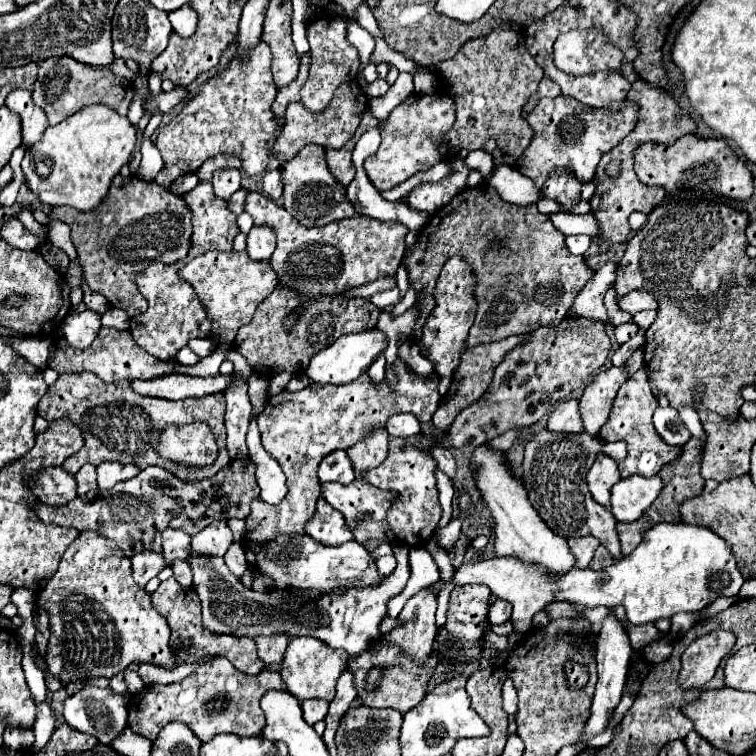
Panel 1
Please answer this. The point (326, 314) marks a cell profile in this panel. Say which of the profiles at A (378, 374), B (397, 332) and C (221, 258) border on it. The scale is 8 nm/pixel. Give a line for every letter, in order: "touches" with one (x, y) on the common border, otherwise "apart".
A: apart
B: touches (377, 318)
C: touches (254, 312)

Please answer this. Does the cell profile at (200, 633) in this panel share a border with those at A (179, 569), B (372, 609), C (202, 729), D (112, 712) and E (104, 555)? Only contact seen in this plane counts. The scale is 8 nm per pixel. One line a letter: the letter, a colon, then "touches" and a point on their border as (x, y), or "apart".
A: touches (181, 584)
B: touches (207, 628)
C: touches (237, 668)
D: apart
E: touches (169, 629)

